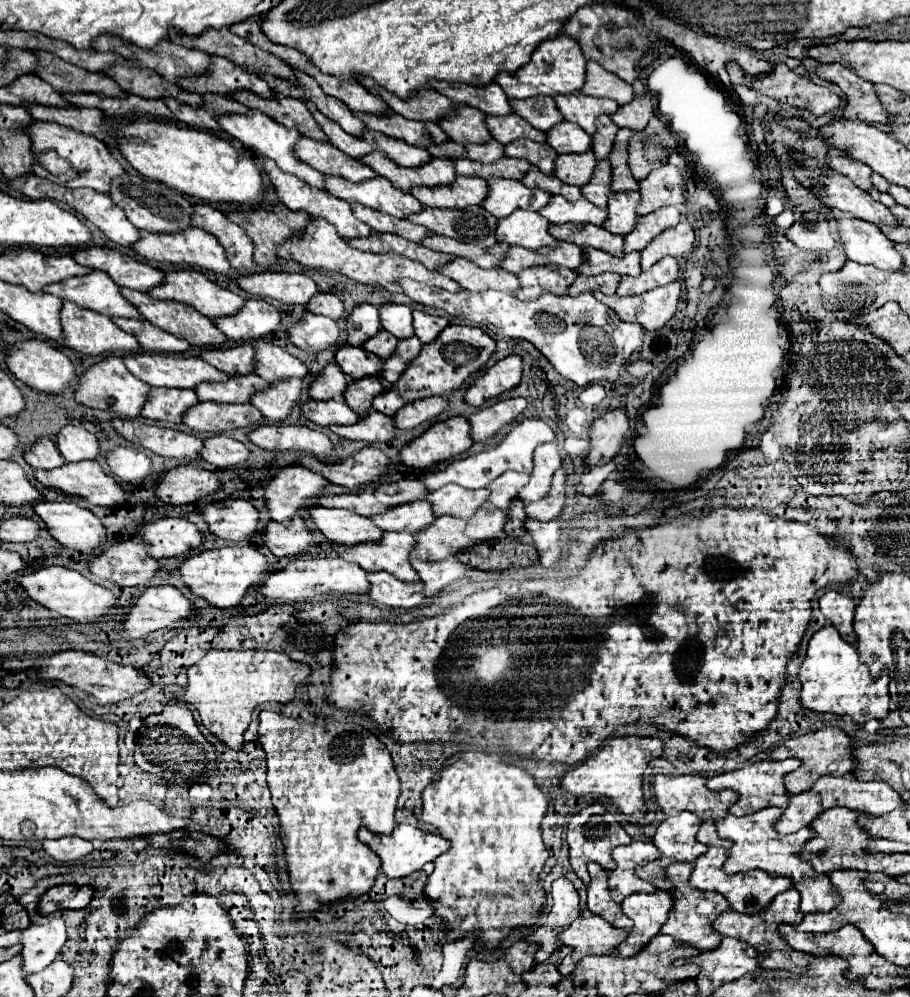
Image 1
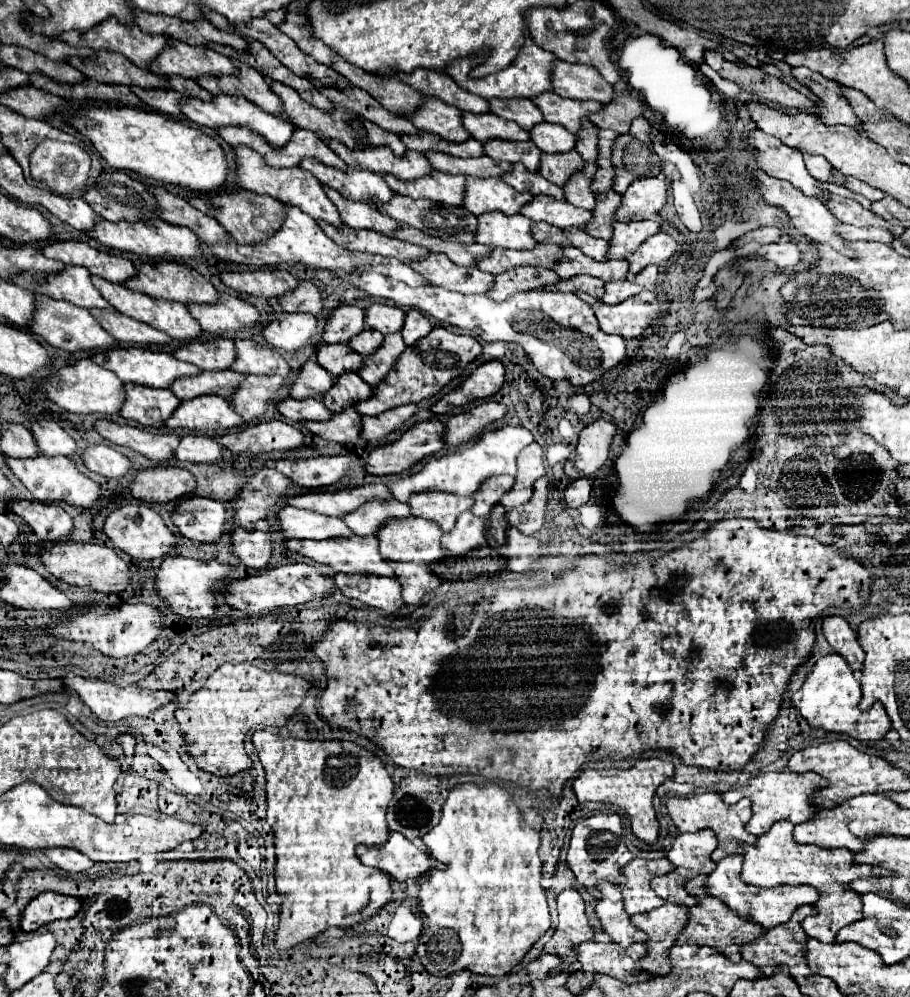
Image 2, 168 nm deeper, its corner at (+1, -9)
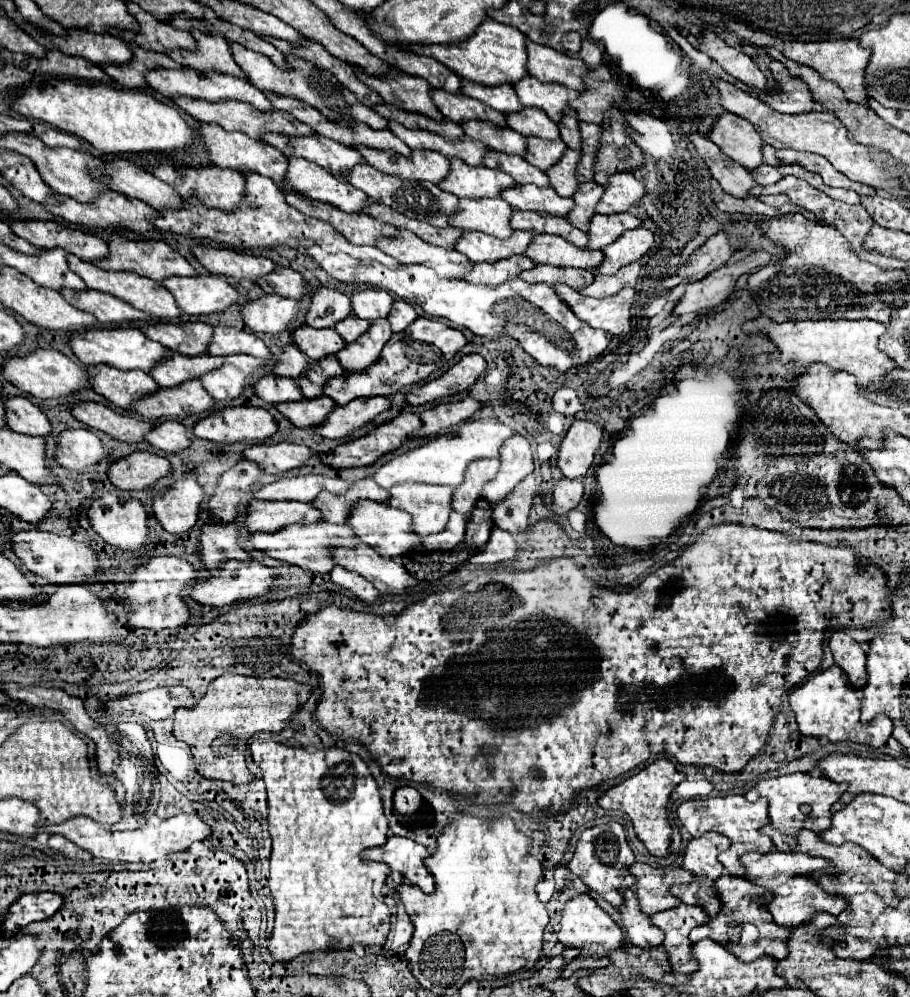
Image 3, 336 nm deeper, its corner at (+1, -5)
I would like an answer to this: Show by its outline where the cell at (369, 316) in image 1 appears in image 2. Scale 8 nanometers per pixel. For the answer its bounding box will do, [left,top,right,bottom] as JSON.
[324,305,366,343]

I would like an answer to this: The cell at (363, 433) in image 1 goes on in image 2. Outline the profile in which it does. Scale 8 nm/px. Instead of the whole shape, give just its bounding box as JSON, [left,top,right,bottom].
[304,409,362,443]

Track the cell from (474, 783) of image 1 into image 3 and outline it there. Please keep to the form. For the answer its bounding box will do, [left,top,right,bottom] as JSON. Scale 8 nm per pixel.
[398,813,548,981]

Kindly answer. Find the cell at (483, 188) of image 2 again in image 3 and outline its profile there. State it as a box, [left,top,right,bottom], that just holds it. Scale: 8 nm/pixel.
[440,157,514,199]

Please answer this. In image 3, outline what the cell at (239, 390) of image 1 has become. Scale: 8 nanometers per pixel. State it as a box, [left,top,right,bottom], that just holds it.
[150,353,222,387]

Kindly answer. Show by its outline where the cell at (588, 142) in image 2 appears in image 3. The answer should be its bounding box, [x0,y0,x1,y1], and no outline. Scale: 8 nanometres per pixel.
[558,107,580,151]

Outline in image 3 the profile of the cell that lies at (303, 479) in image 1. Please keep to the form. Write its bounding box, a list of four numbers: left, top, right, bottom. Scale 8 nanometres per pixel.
[208,461,262,523]

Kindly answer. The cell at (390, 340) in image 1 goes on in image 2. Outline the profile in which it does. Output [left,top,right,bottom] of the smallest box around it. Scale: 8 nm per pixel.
[348,329,384,355]

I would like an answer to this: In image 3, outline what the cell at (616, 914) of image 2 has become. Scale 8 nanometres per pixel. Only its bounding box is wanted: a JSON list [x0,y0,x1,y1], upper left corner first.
[620,889,664,949]

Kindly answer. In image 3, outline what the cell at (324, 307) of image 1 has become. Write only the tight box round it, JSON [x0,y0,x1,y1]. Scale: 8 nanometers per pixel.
[256,265,304,299]

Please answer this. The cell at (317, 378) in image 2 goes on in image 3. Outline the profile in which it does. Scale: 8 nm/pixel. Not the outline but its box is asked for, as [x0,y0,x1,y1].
[272,345,310,379]

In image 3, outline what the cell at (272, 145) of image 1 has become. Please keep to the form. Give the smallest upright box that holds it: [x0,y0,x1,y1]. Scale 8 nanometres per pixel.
[146,69,272,111]

